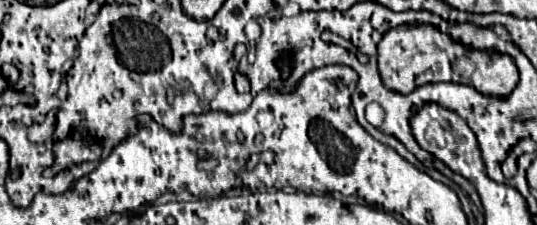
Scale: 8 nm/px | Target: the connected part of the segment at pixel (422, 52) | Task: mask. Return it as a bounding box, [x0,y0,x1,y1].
[378,24,466,94]

